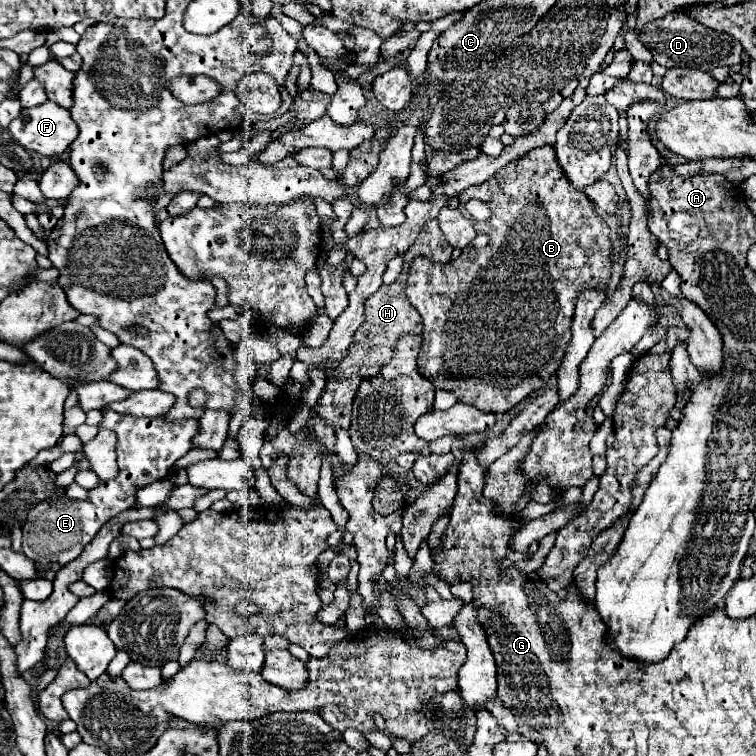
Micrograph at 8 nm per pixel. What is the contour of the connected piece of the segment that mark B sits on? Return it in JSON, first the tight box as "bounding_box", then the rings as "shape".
{"bounding_box":[405,146,613,414],"shape":[[[553,146],[535,148],[527,156],[507,164],[491,180],[463,190],[459,194],[459,212],[465,218],[471,218],[471,214],[465,210],[465,202],[471,200],[471,198],[483,200],[491,208],[491,218],[489,220],[485,220],[485,222],[473,220],[475,230],[489,236],[489,244],[485,248],[463,250],[459,260],[451,260],[449,264],[439,264],[439,262],[433,262],[429,258],[415,258],[413,264],[411,264],[411,270],[409,270],[409,280],[407,280],[405,292],[407,292],[409,302],[423,316],[423,332],[421,332],[423,348],[419,352],[419,370],[421,370],[421,374],[427,376],[433,382],[435,388],[449,390],[457,400],[465,400],[465,404],[471,404],[471,406],[477,406],[483,412],[493,412],[495,414],[495,412],[507,412],[515,404],[523,402],[525,398],[529,398],[531,394],[535,394],[535,392],[539,392],[543,388],[547,388],[553,382],[555,372],[557,372],[557,368],[559,368],[559,364],[563,360],[565,348],[567,348],[567,344],[571,340],[571,320],[573,320],[573,312],[575,312],[575,300],[585,288],[597,288],[599,284],[607,284],[609,282],[609,278],[611,278],[609,254],[611,254],[613,244],[609,240],[609,228],[601,220],[601,216],[595,212],[591,200],[587,196],[583,196],[583,192],[575,190],[571,186],[571,182],[567,180],[567,176],[563,174],[563,170],[559,168]]]}

